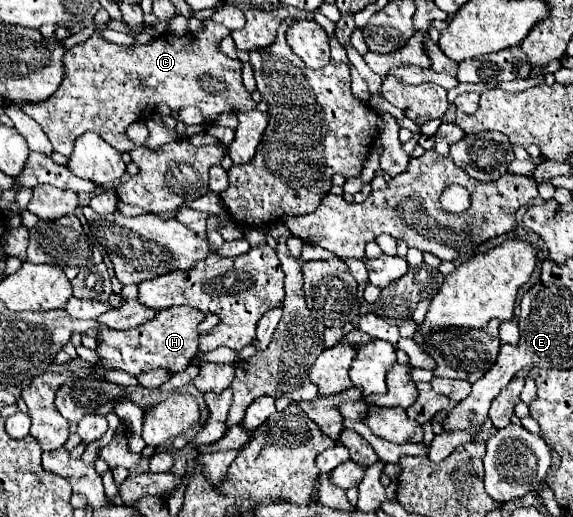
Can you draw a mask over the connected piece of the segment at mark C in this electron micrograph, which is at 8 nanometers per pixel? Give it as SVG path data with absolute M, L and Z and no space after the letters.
M205 20L205 30L189 32L181 38L163 34L151 44L119 46L103 40L97 32L85 42L73 46L63 56L65 76L55 94L41 104L17 104L37 120L51 140L55 152L69 156L77 136L85 132L99 134L117 150L131 150L125 128L141 120L145 110L165 102L171 110L195 106L203 114L203 124L213 126L225 112L255 110L251 94L241 82L241 62L217 50L217 42L229 34L227 28Z

